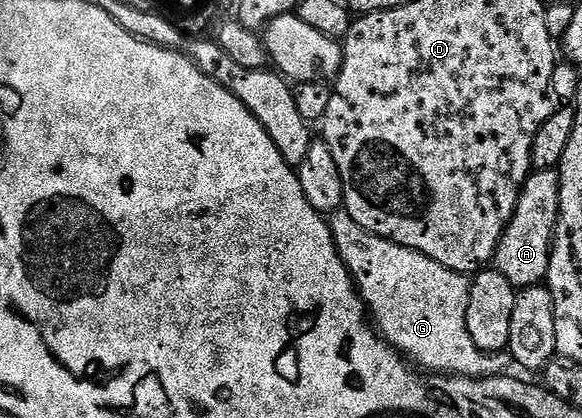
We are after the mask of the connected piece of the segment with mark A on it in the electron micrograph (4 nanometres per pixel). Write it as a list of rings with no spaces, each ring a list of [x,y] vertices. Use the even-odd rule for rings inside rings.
[[[533,170],[524,182],[520,200],[508,228],[496,247],[494,269],[510,281],[517,289],[538,286],[548,278],[552,238],[556,235],[556,222],[560,216],[560,173],[555,171]]]

